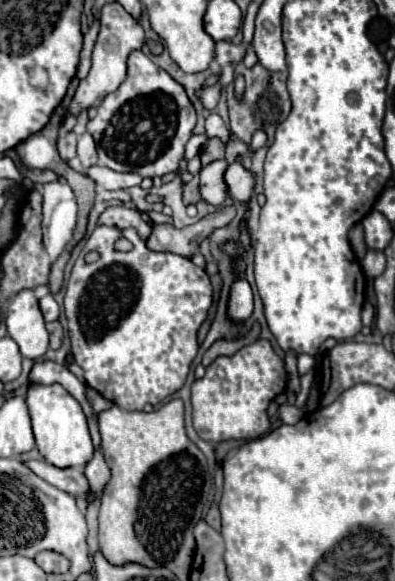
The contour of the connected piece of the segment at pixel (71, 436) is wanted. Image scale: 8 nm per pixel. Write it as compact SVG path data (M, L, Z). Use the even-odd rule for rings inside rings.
M59 384L29 386L27 406L31 412L37 450L49 464L53 464L57 468L85 466L93 458L95 446L93 446L93 440L89 434L89 424L87 424L85 412L83 412L81 404L63 386L59 386Z

